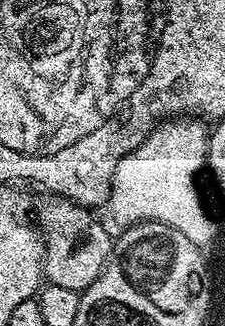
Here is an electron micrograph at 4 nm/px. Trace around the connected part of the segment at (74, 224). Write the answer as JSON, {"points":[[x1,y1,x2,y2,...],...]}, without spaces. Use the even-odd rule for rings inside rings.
{"points":[[60,195,46,196,41,210,36,210,35,224,45,242,43,277,48,284,84,291,109,264,114,238,97,222,92,208,77,205]]}

